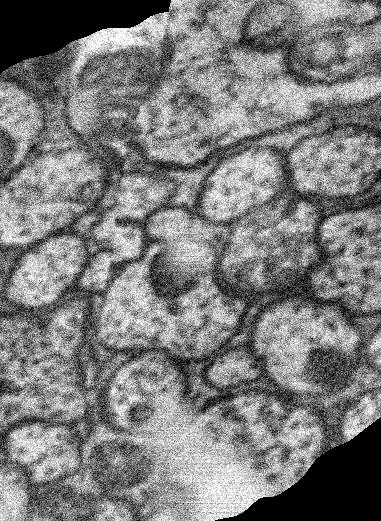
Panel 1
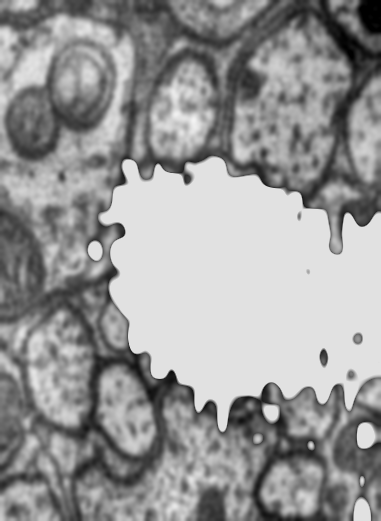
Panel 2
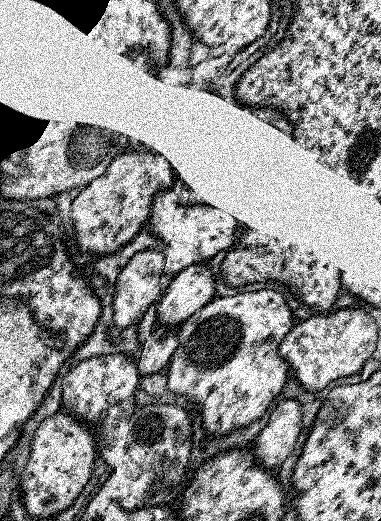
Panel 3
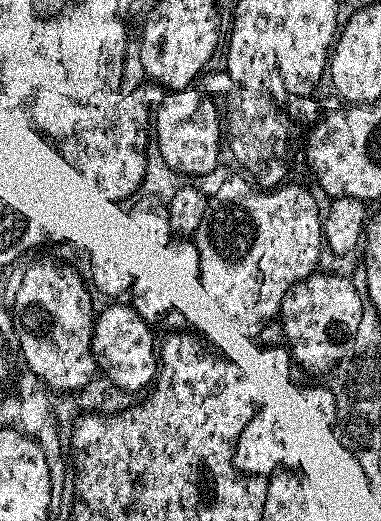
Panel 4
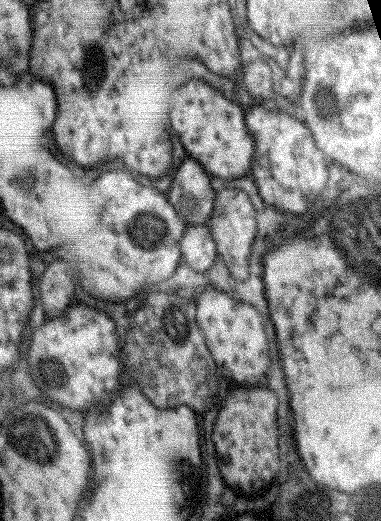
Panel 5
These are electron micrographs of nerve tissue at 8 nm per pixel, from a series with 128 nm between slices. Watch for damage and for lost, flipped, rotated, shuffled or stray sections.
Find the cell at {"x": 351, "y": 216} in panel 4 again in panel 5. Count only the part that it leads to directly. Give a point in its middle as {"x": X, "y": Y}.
{"x": 56, "y": 290}

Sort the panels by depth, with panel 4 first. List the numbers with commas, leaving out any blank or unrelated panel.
4, 1, 2, 3, 5

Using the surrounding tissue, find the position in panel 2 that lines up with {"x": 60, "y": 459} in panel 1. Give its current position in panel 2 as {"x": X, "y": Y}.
{"x": 302, "y": 481}

